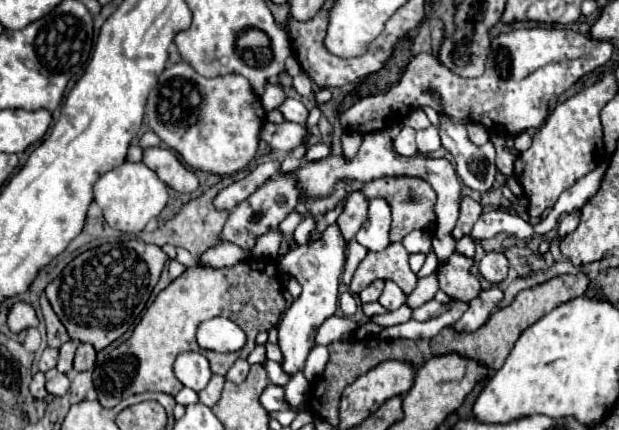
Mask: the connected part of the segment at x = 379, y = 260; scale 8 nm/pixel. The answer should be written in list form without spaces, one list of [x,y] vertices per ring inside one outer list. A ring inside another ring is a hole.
[[[391,243],[387,249],[379,253],[367,253],[367,257],[359,263],[349,291],[355,295],[369,287],[373,281],[395,281],[401,289],[411,293],[417,285],[417,275],[409,267],[409,253],[403,243]]]

